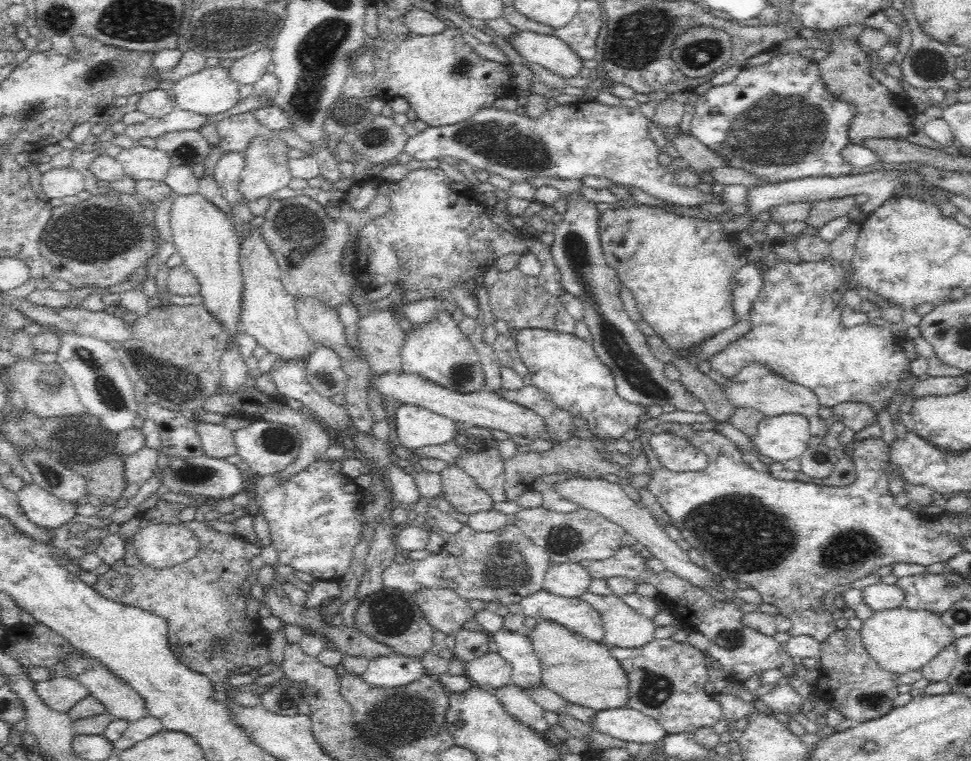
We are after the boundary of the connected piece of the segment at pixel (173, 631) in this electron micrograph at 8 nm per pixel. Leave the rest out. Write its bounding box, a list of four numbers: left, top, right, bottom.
[92,515,272,691]

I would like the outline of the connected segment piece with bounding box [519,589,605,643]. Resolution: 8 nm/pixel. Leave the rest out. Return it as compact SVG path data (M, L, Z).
M544 589L524 598L519 604L522 607L520 613L525 618L560 624L591 642L601 643L605 636L599 613L580 598L560 597Z

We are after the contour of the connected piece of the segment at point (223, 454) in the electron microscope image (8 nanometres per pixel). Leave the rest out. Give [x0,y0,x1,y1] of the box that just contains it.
[196,421,237,459]

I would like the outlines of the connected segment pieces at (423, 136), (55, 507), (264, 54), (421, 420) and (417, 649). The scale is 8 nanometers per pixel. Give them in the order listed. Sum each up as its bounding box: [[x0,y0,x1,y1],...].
[[404,102,720,206],[17,482,76,528],[229,46,273,85],[395,406,457,452],[354,588,434,656]]

